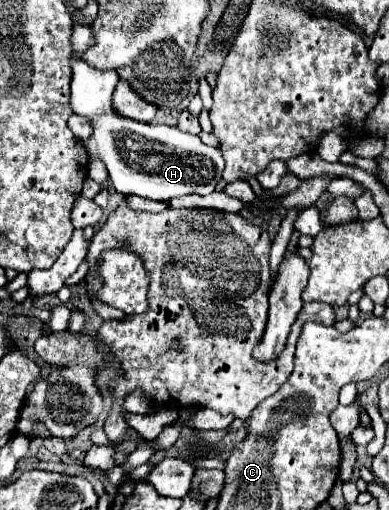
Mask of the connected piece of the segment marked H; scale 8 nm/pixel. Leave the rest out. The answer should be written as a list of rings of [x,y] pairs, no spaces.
[[[74,21],[70,33],[70,105],[76,115],[82,115],[92,123],[92,135],[82,141],[88,157],[100,159],[106,165],[114,189],[122,195],[140,195],[154,201],[168,201],[188,193],[212,193],[216,183],[222,179],[222,171],[208,163],[224,163],[220,149],[202,143],[198,135],[178,131],[176,127],[120,117],[120,113],[112,109],[112,93],[120,81],[118,73],[112,69],[96,69],[82,59],[84,49],[90,49],[94,41],[96,39],[92,33],[92,25]]]

